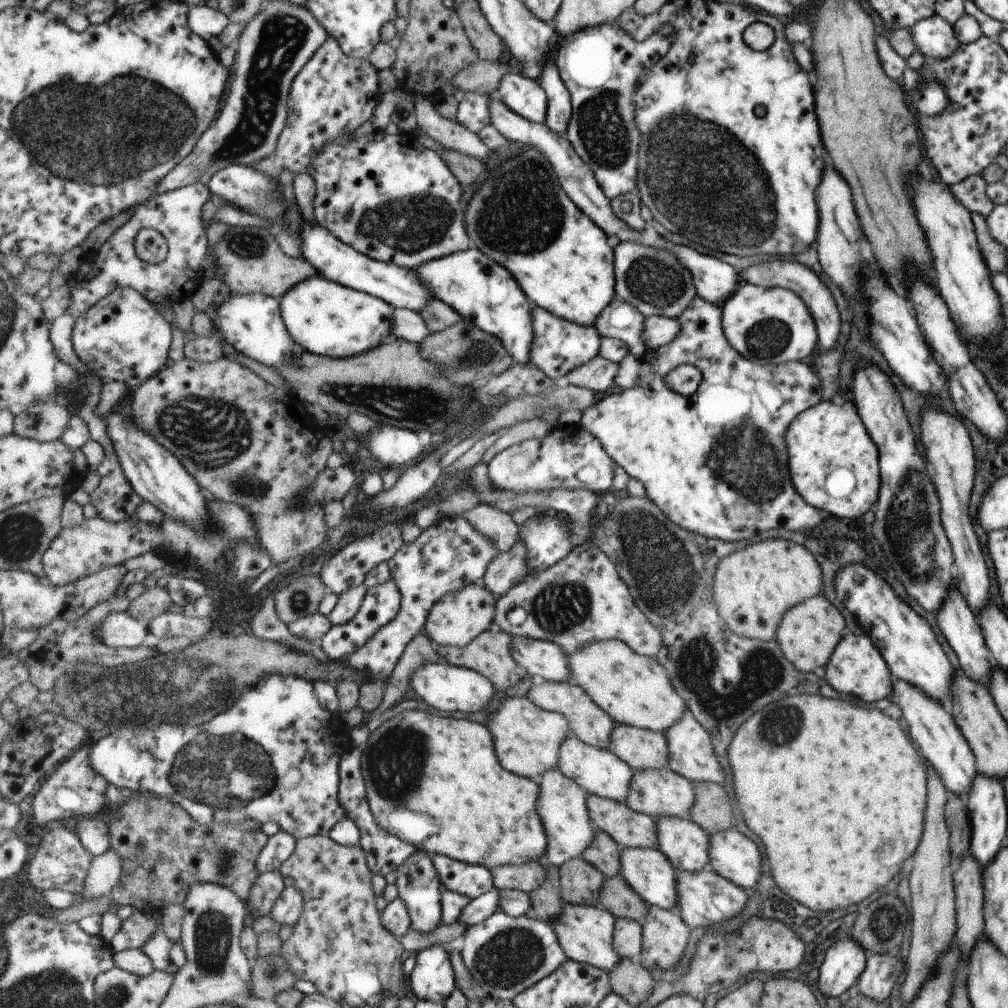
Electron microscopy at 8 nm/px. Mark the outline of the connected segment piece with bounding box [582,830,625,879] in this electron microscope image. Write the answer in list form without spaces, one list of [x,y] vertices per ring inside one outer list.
[[[599,830],[588,849],[583,851],[582,857],[600,869],[608,879],[620,874],[623,849],[611,835]]]

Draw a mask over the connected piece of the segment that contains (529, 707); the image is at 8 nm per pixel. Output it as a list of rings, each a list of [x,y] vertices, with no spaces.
[[[528,696],[507,697],[491,713],[488,727],[501,766],[509,772],[538,781],[545,771],[558,768],[562,742],[571,735],[566,716],[537,706]]]

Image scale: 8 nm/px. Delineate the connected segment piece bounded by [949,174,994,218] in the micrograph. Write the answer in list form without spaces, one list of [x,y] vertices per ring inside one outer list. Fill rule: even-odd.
[[[979,174],[968,176],[967,179],[963,179],[949,188],[954,197],[969,208],[971,213],[979,213],[985,218],[994,207],[994,204],[985,196],[986,186],[987,184]]]

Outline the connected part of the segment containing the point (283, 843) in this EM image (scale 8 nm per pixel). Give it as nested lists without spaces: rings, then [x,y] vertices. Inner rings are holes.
[[[279,830],[268,840],[256,860],[258,873],[280,870],[281,865],[294,853],[297,839],[288,832]]]

